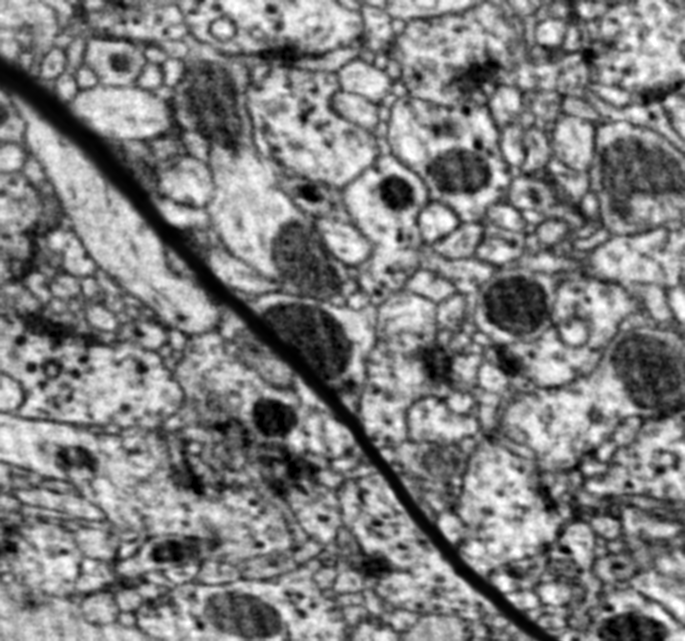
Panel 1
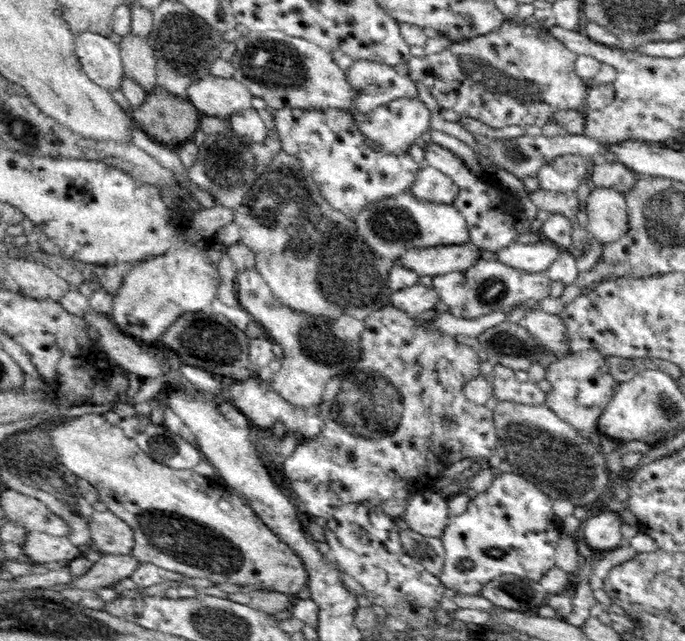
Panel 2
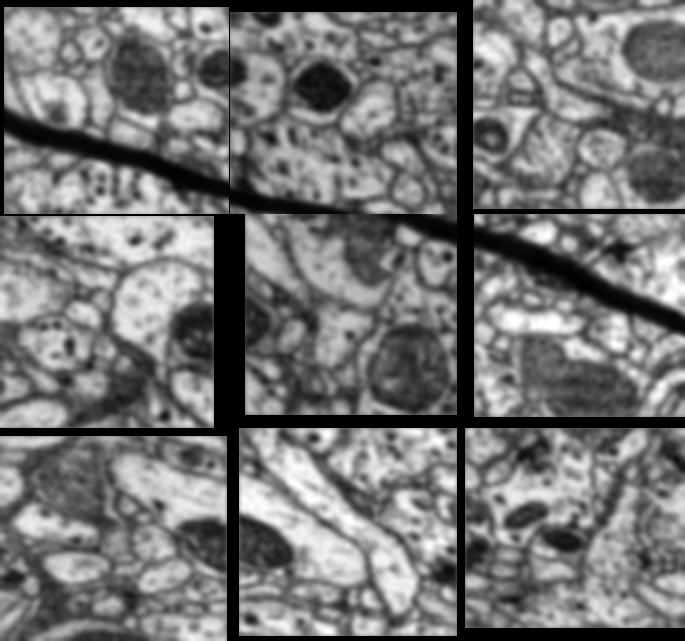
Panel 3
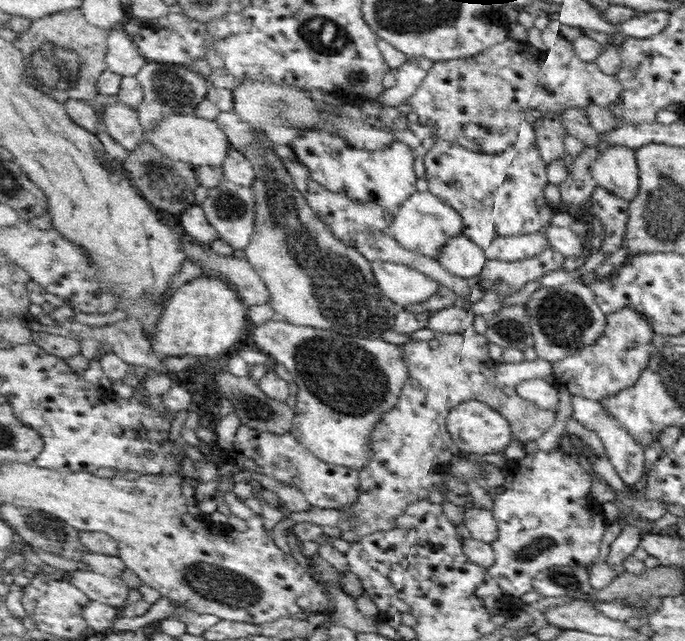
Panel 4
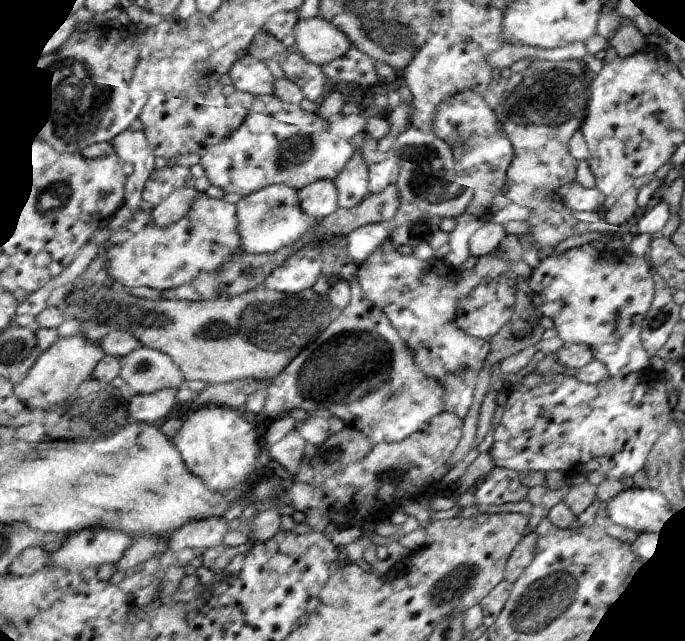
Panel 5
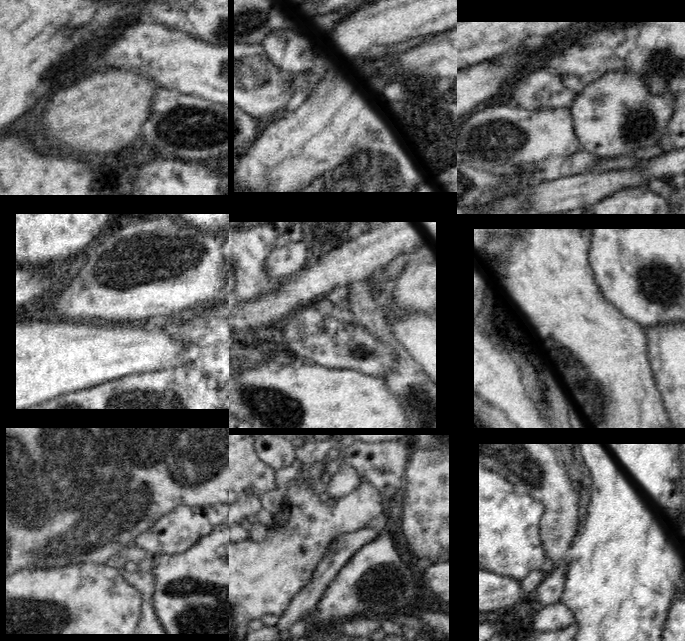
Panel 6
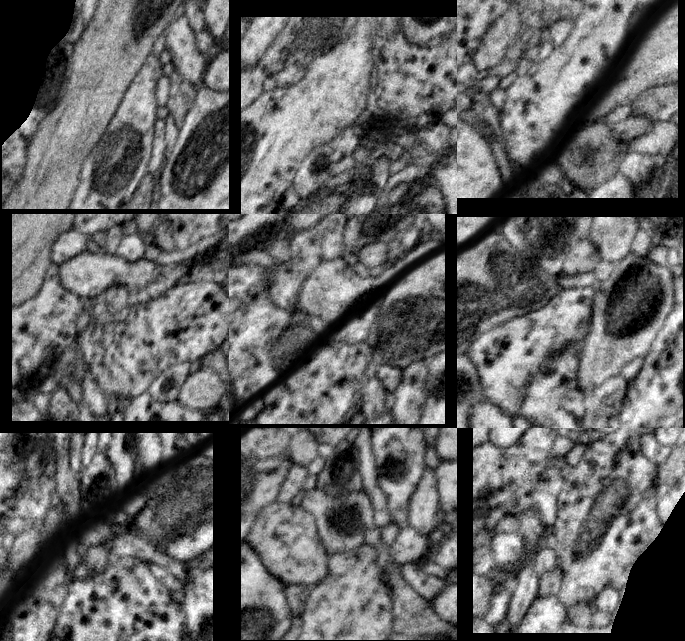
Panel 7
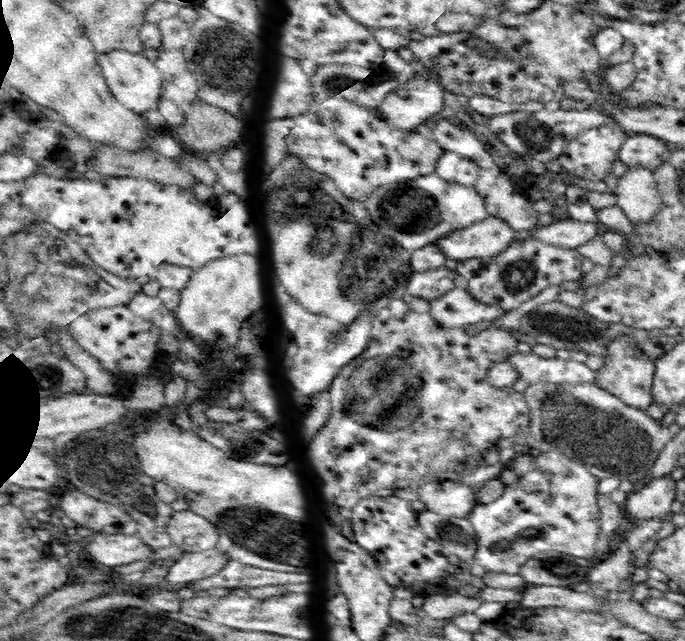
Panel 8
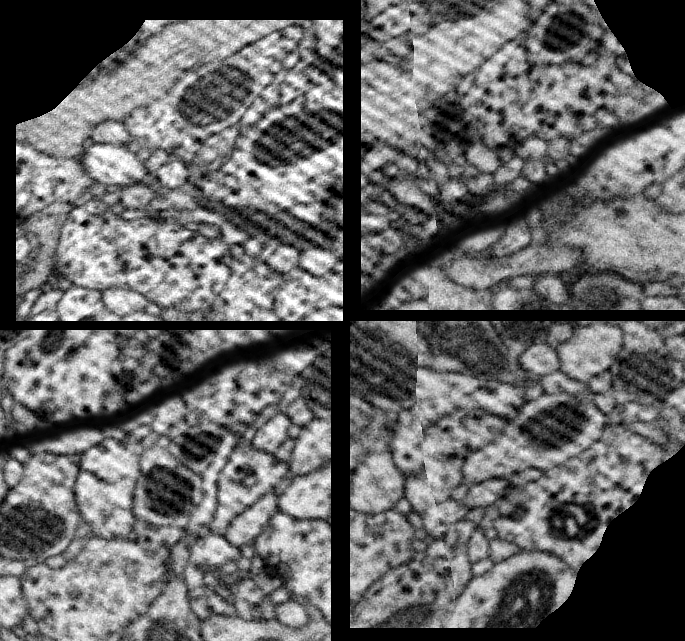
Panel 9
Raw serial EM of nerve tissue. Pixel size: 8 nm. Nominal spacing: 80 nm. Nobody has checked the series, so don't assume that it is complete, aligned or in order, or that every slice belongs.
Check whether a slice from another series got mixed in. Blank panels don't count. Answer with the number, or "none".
6

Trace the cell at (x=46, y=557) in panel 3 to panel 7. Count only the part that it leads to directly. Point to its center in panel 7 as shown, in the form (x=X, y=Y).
(x=218, y=9)

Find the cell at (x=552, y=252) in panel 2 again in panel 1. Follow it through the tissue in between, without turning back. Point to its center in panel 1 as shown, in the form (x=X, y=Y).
(x=462, y=244)

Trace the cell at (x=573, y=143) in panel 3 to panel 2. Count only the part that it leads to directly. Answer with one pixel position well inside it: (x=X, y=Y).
(x=565, y=175)

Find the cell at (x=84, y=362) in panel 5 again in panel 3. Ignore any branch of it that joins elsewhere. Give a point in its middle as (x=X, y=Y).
(x=198, y=115)

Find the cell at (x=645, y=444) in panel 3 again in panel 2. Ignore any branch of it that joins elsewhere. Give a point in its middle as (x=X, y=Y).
(x=603, y=533)

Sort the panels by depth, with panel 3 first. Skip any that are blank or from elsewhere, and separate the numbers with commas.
3, 8, 2, 7, 9, 4, 5, 1

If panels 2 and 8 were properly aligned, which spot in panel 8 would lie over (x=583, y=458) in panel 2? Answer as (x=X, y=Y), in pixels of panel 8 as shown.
(x=628, y=432)

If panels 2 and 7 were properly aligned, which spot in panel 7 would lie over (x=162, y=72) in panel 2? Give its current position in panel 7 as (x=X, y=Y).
(x=639, y=164)

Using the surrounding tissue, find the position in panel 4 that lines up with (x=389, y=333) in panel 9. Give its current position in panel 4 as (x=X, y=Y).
(x=319, y=308)

